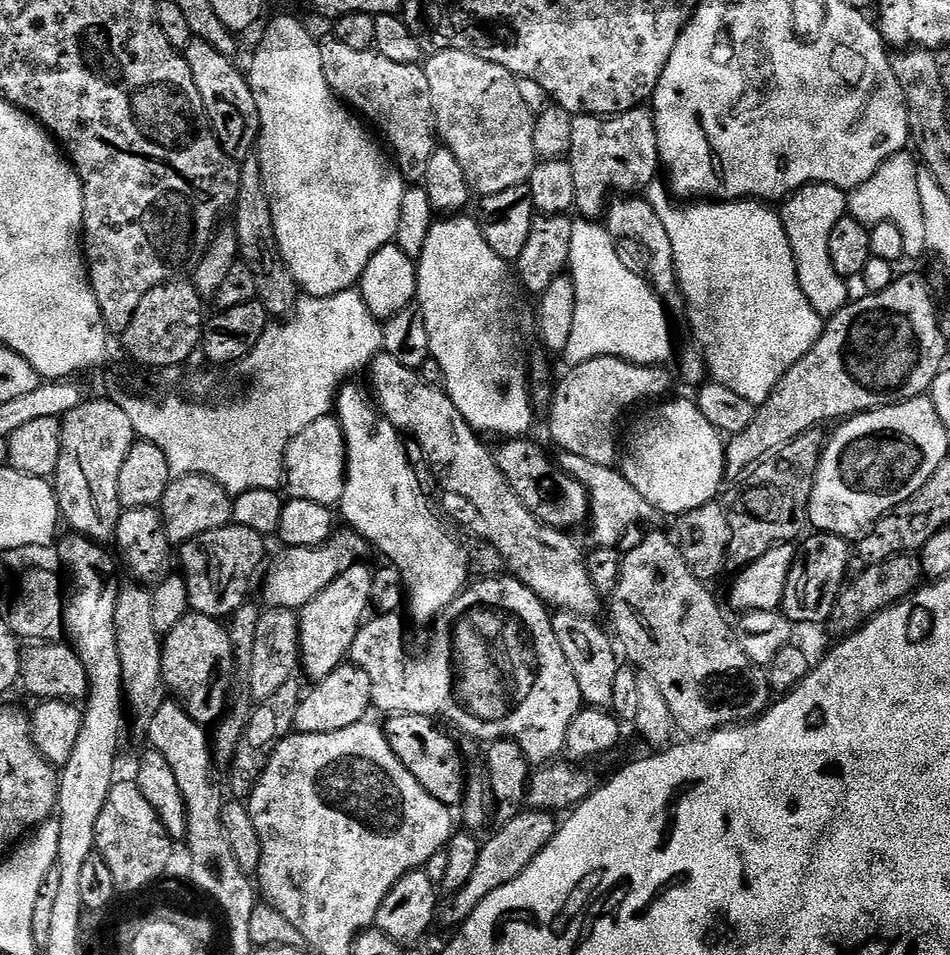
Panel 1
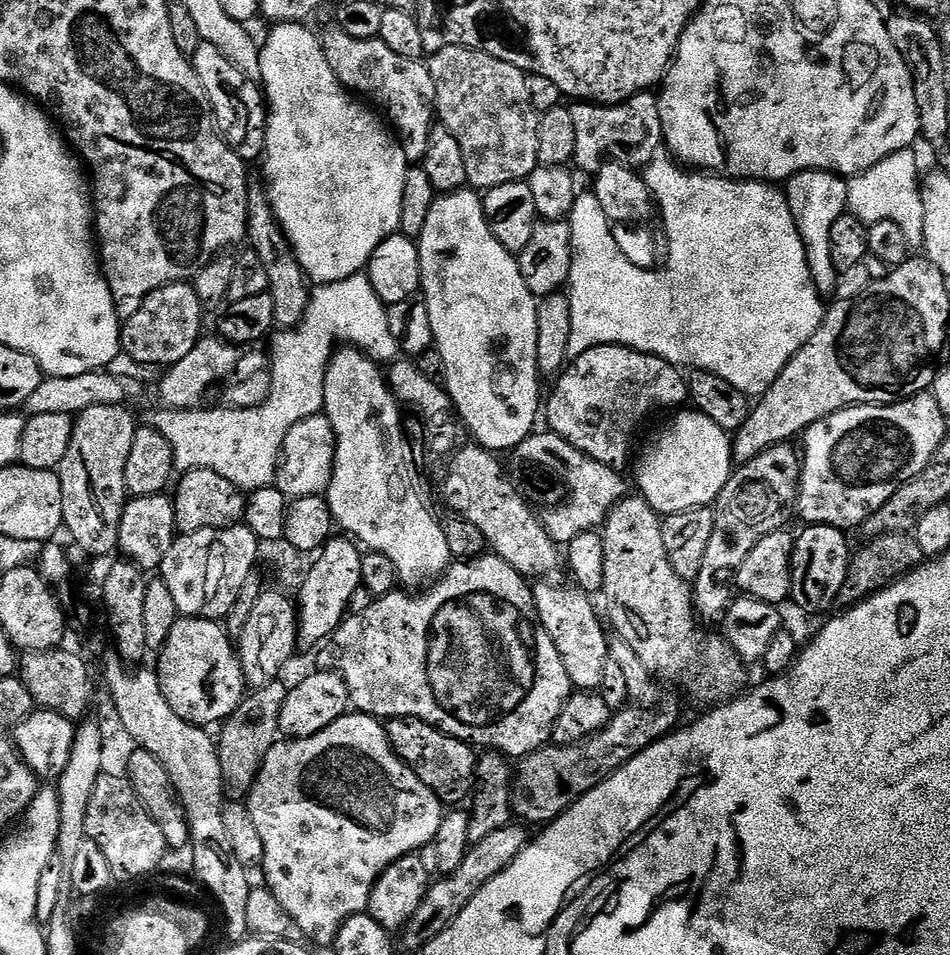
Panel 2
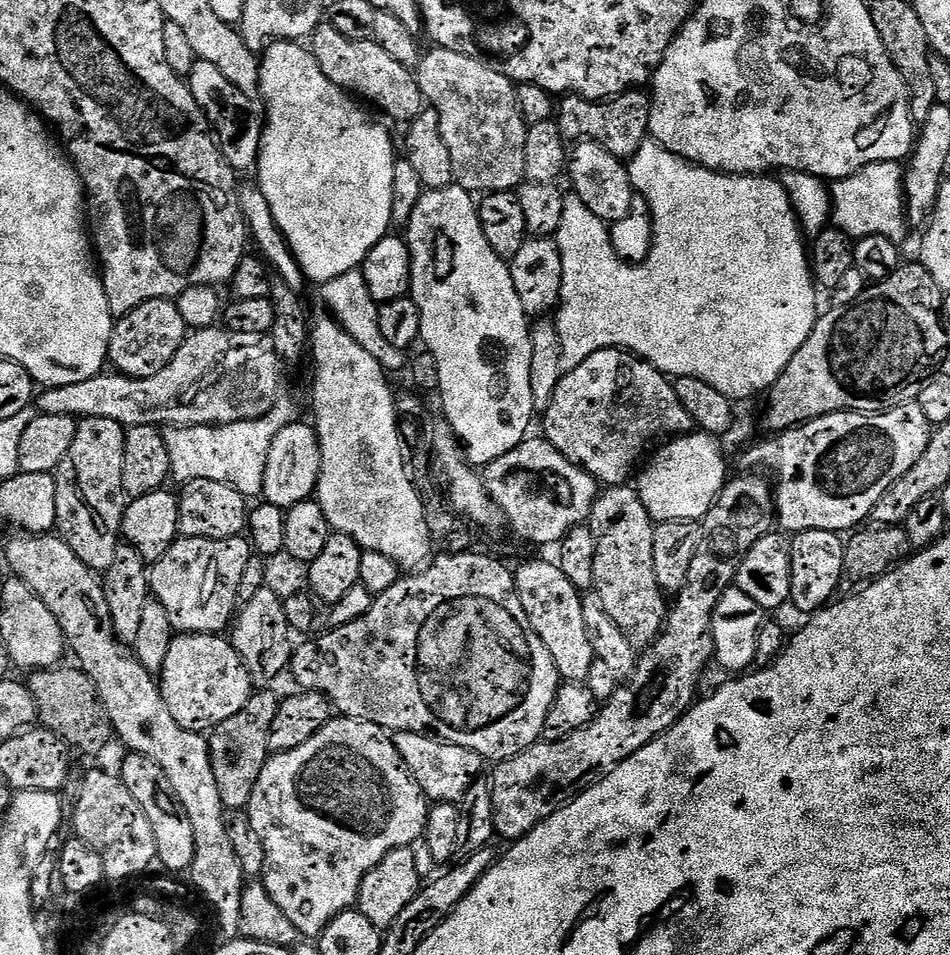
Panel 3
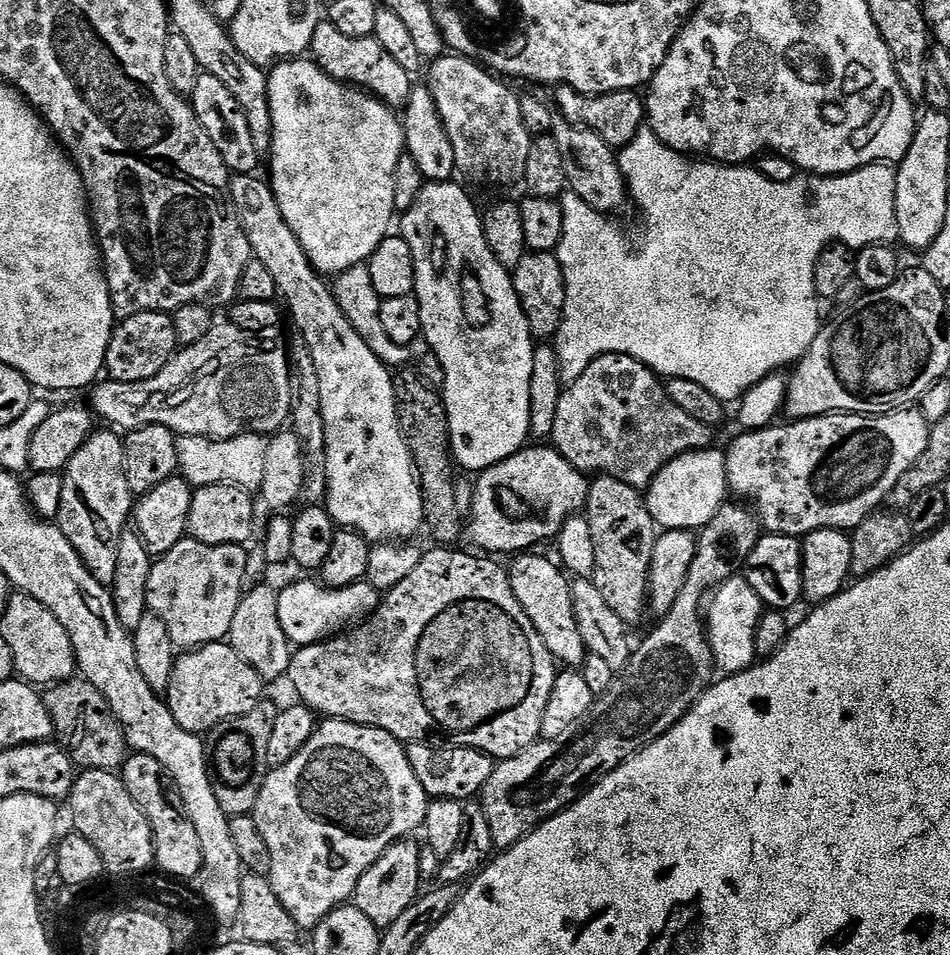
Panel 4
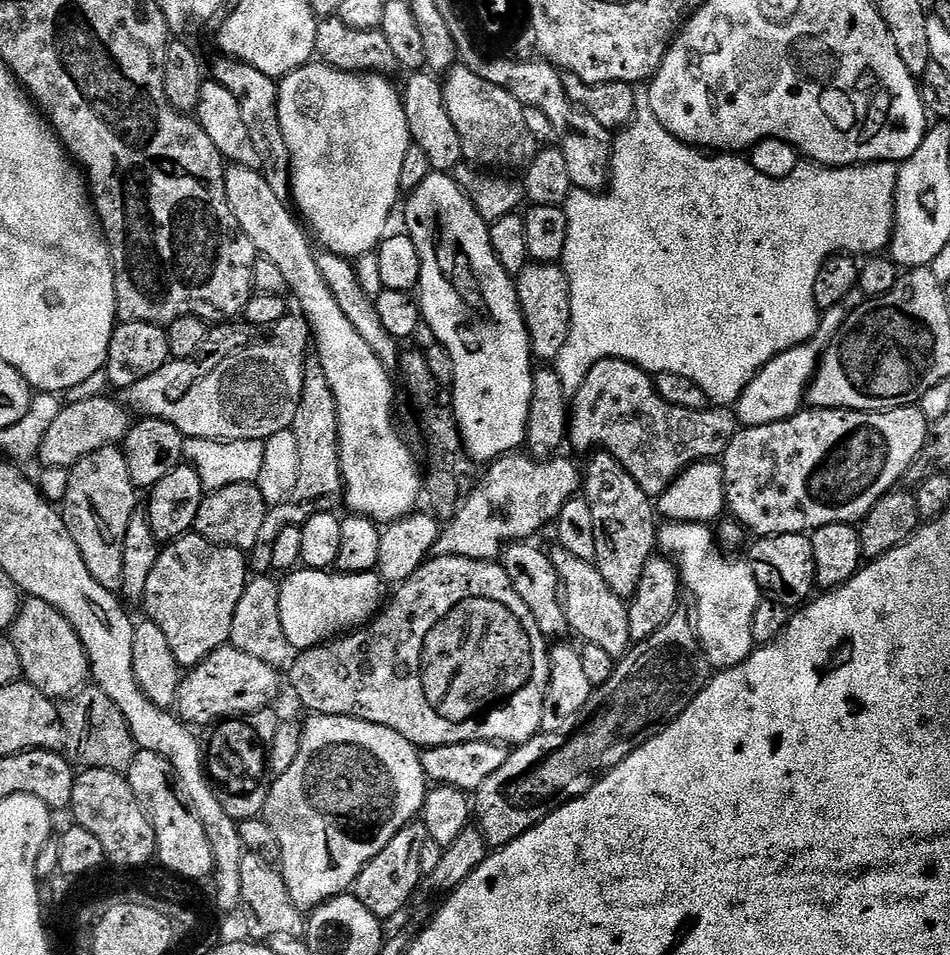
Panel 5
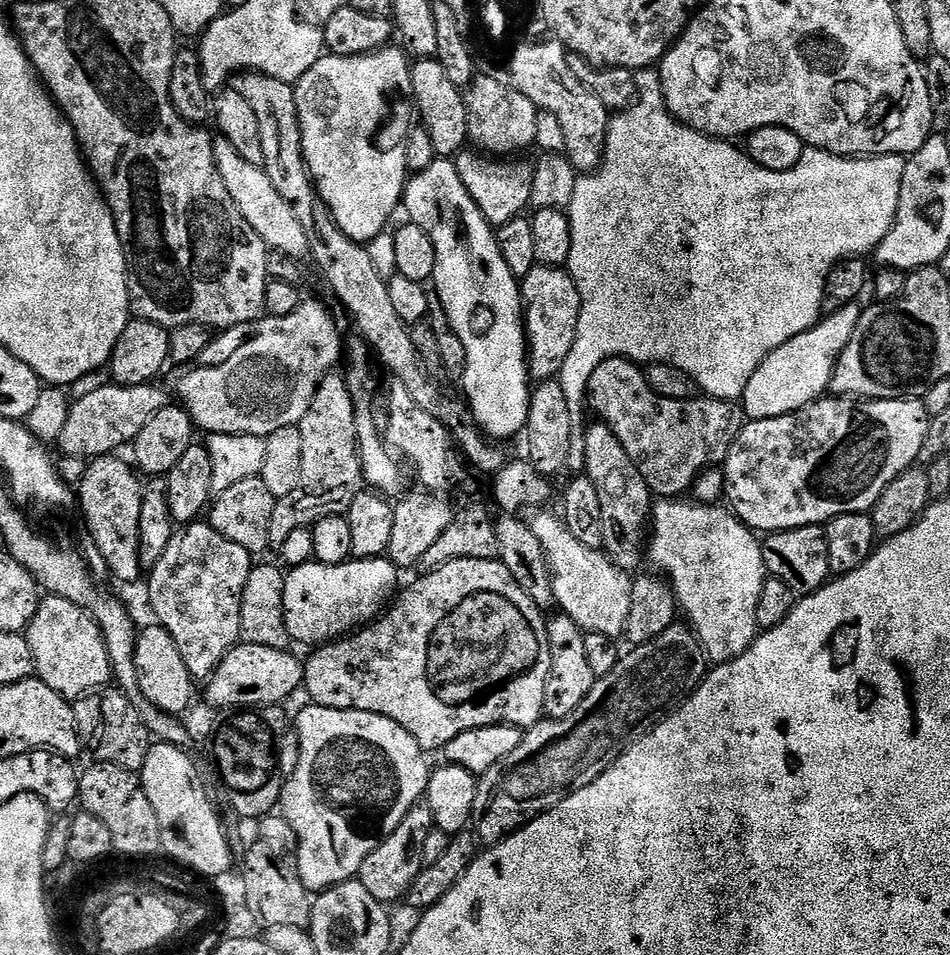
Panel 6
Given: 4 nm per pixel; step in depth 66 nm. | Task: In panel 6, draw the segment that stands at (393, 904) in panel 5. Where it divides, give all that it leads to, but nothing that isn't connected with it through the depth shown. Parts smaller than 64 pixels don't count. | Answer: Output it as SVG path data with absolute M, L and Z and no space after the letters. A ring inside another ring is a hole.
M414 806L402 818L402 822L386 839L372 851L362 862L358 877L362 886L374 894L374 898L380 904L392 906L395 900L403 901L413 884L417 883L422 872L420 864L420 847L428 840L428 828L433 827L432 812L426 806Z

